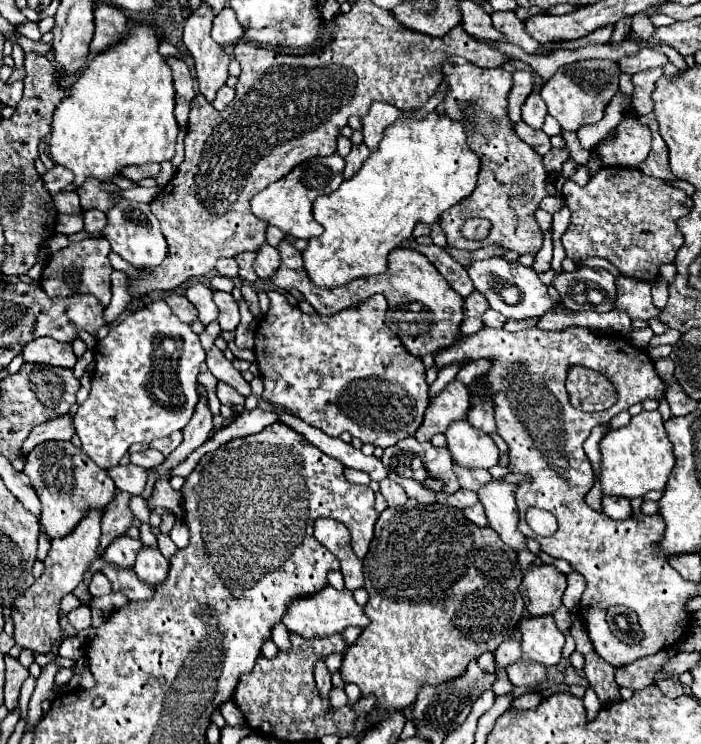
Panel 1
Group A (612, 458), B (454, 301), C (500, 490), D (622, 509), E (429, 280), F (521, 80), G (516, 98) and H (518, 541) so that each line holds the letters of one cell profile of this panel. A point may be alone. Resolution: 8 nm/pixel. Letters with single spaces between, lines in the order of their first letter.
A
B E
C H
D
F G

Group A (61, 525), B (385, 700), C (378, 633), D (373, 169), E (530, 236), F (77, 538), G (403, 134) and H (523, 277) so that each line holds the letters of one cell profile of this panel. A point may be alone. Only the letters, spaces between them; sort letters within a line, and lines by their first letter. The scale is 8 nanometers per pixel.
A
B C
D G
E
F
H

